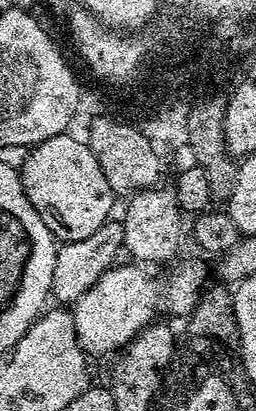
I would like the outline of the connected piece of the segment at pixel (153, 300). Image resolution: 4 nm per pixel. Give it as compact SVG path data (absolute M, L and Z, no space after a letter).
M180 262L170 265L166 274L152 274L145 264L114 264L104 270L71 306L78 343L85 354L112 355L124 350L143 328L162 316L169 316L165 314L191 315L207 286L205 266L201 262Z

